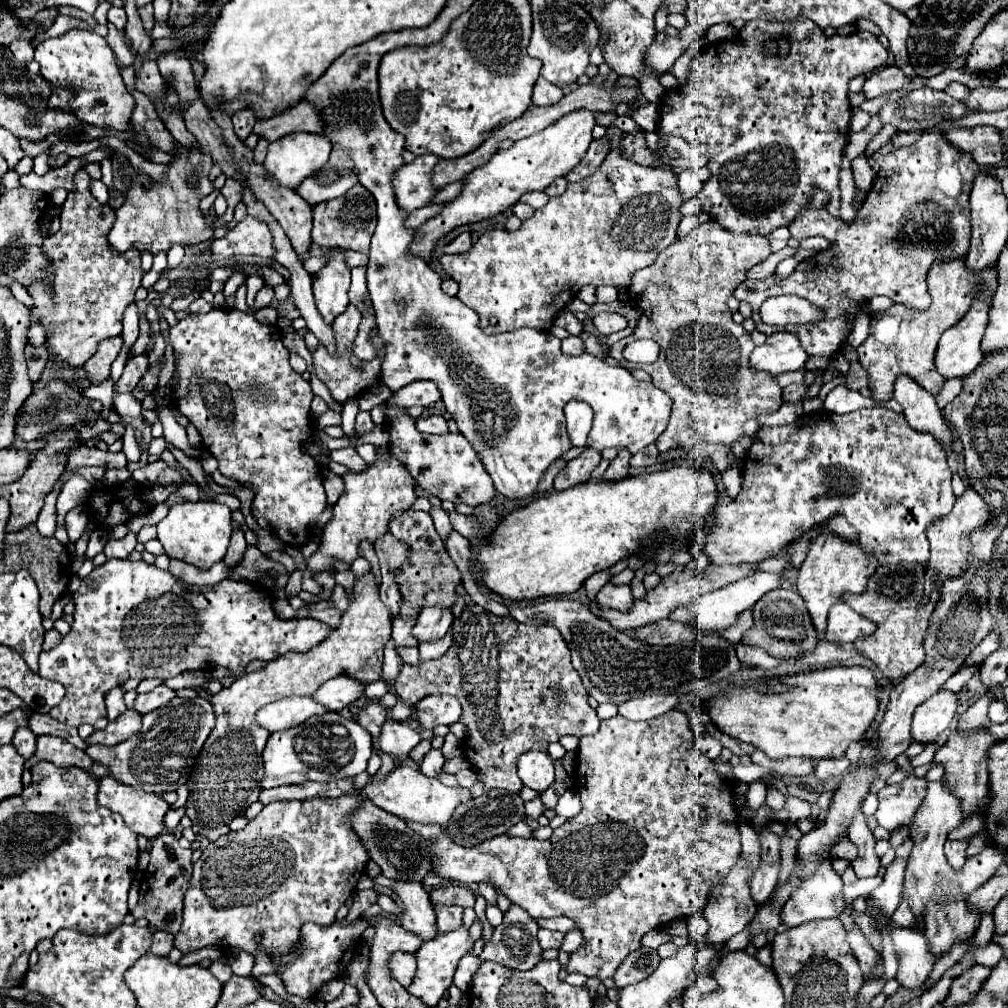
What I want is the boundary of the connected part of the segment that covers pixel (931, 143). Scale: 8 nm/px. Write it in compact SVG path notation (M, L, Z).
M931 129L921 131L919 139L909 147L895 147L889 141L873 153L873 159L881 169L863 205L857 209L853 225L833 219L823 209L831 196L819 188L814 189L809 207L789 225L791 235L799 240L811 235L829 239L829 249L815 253L811 261L799 263L789 279L747 279L735 291L735 297L749 301L753 311L757 307L757 313L765 297L785 293L795 293L821 307L825 311L821 323L801 325L801 331L793 331L809 355L833 357L841 349L845 337L851 333L845 313L855 317L857 309L861 309L859 305L883 289L883 285L879 285L879 257L883 257L887 245L895 245L895 249L919 249L919 245L923 245L925 249L935 249L937 259L965 255L969 249L969 193L973 177L981 167L975 165L967 153L963 155L953 145L947 145L941 129Z

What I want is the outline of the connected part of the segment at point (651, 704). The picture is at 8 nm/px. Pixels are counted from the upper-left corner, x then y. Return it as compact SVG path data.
M645 695L619 705L619 715L631 721L647 721L659 717L677 705L677 695Z

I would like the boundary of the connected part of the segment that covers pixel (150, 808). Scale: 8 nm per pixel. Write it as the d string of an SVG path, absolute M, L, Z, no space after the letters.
M105 775L101 779L97 803L121 813L131 831L145 835L147 839L157 837L165 829L163 817L169 811L167 801L157 793L145 793L131 785L123 785L111 775Z

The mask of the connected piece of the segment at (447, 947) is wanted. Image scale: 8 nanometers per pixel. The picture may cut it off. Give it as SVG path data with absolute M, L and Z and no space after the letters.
M461 925L459 929L455 929L451 933L443 933L437 939L431 939L431 941L423 943L419 953L415 953L415 957L417 957L417 975L415 975L413 983L409 985L409 993L423 999L423 1003L427 1003L429 1007L437 1005L441 995L453 983L453 973L459 965L459 959L463 955L467 955L471 949L473 949L473 941L471 941L469 929L465 925Z

